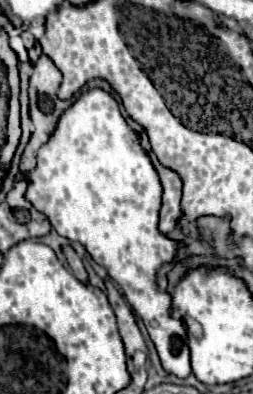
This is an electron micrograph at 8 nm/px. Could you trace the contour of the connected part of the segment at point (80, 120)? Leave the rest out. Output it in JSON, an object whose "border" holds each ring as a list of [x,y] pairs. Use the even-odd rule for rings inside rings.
{"border":[[[94,87],[94,89],[88,89],[86,93],[82,93],[82,95],[72,103],[72,107],[62,113],[62,117],[60,117],[60,121],[58,121],[54,133],[50,135],[50,141],[48,141],[46,145],[42,145],[40,151],[38,151],[38,165],[36,165],[36,169],[32,169],[28,175],[24,175],[24,181],[28,183],[26,199],[28,199],[40,213],[44,213],[44,215],[48,217],[50,225],[58,231],[58,235],[62,235],[62,237],[66,237],[66,239],[70,239],[70,241],[82,243],[82,245],[86,247],[86,251],[90,253],[90,257],[92,257],[98,265],[102,265],[102,267],[108,271],[108,275],[118,283],[118,287],[122,289],[122,293],[124,293],[126,301],[130,303],[130,307],[134,309],[134,313],[140,315],[140,319],[144,321],[144,325],[146,325],[146,329],[148,329],[148,335],[150,335],[150,339],[154,341],[154,345],[156,345],[156,351],[158,351],[158,357],[160,357],[160,361],[162,361],[162,367],[164,367],[168,373],[176,375],[176,377],[188,377],[188,375],[192,373],[192,369],[190,369],[190,351],[188,351],[188,327],[186,327],[186,323],[184,323],[182,319],[176,319],[176,317],[172,315],[172,295],[166,293],[166,291],[160,291],[160,289],[158,289],[158,283],[156,283],[156,281],[158,281],[158,269],[160,269],[162,265],[166,265],[166,263],[172,263],[174,257],[176,257],[176,253],[178,253],[180,249],[184,249],[186,245],[184,245],[182,241],[176,241],[176,239],[166,237],[166,235],[158,229],[158,213],[160,213],[160,207],[162,207],[162,183],[158,181],[158,171],[154,169],[154,165],[152,165],[148,153],[144,151],[144,147],[142,147],[142,143],[140,143],[140,135],[134,133],[134,131],[128,127],[126,119],[122,117],[118,101],[116,101],[108,91],[104,91],[104,89],[100,89],[100,87]]]}

